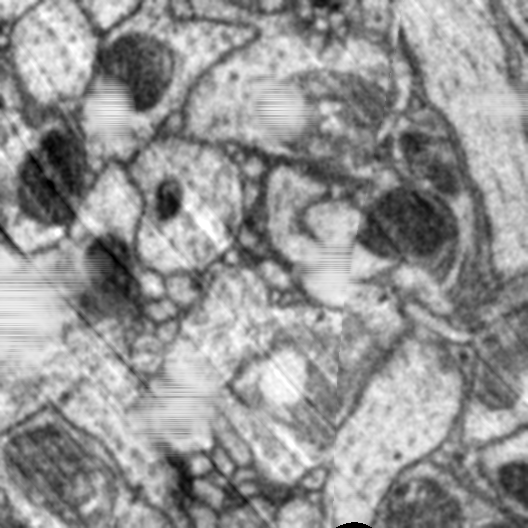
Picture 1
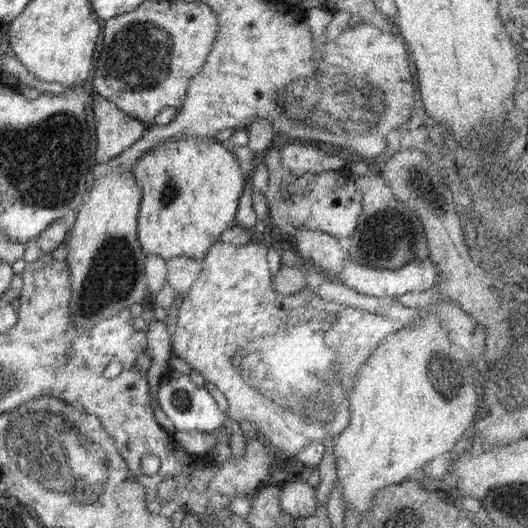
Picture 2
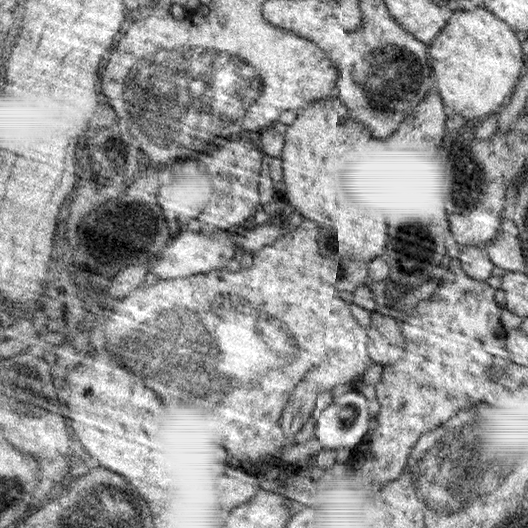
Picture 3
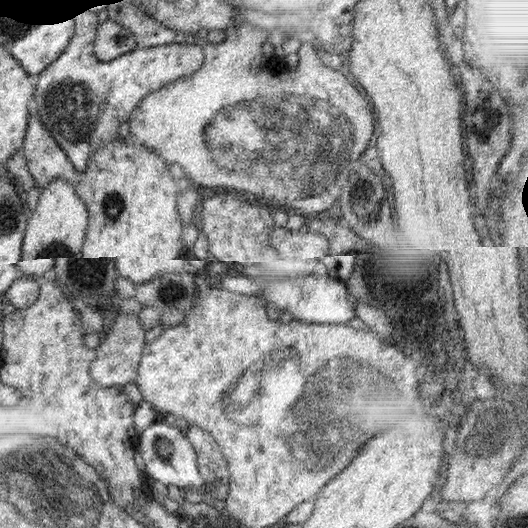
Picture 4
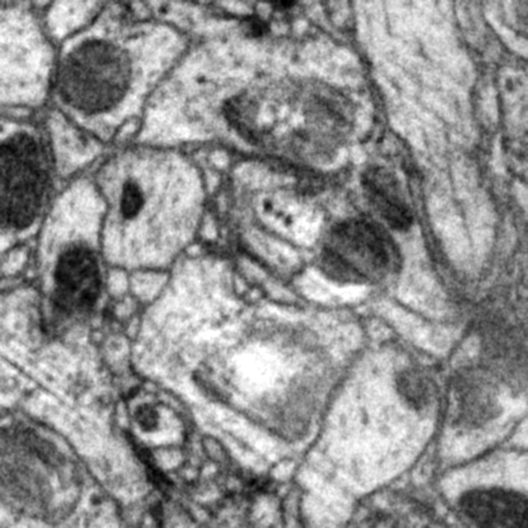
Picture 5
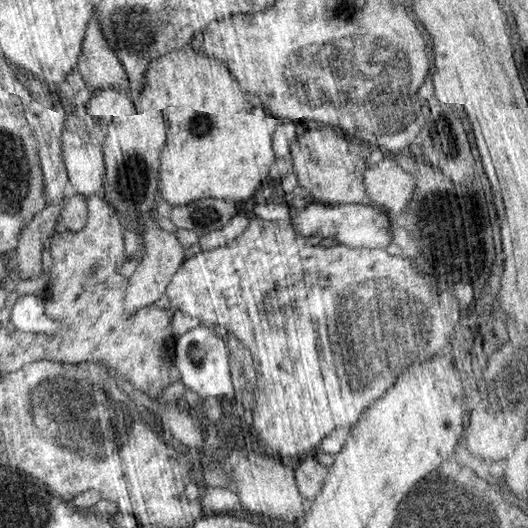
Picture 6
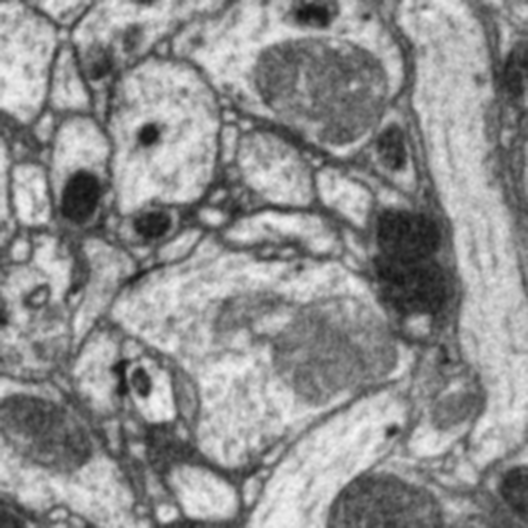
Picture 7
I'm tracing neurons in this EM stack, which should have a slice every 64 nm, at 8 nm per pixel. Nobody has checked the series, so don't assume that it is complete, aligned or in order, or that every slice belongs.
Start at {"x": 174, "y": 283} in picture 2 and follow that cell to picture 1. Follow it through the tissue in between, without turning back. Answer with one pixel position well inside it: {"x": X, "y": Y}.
{"x": 184, "y": 291}

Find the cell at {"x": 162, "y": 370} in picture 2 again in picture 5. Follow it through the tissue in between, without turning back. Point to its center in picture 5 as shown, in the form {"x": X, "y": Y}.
{"x": 115, "y": 350}

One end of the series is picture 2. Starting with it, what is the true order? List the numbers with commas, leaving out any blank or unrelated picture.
2, 5, 1, 3, 4, 6, 7

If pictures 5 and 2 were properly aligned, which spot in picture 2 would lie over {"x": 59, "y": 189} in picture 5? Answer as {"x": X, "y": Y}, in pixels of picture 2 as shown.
{"x": 99, "y": 171}

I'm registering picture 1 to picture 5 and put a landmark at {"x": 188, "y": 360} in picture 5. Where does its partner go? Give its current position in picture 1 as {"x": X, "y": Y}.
{"x": 224, "y": 368}

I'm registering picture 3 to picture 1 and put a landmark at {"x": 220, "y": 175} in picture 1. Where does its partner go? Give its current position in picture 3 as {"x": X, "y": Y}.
{"x": 305, "y": 143}

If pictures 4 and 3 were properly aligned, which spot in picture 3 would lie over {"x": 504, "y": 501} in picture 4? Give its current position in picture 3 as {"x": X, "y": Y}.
{"x": 17, "y": 466}

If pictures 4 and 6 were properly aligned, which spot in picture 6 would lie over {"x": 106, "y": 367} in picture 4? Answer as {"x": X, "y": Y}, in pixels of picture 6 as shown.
{"x": 144, "y": 287}

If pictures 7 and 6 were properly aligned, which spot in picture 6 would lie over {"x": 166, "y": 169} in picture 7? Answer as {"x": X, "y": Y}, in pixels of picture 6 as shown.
{"x": 216, "y": 162}

